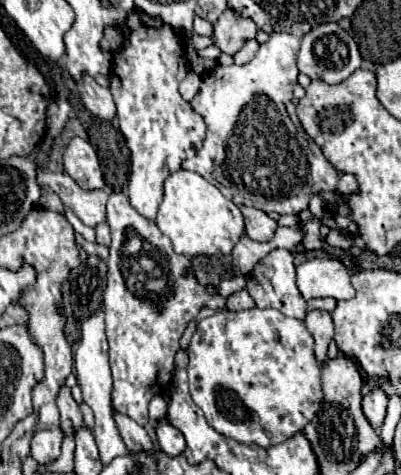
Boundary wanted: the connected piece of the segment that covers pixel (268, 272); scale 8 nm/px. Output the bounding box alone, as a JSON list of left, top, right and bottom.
[246,248,306,320]

